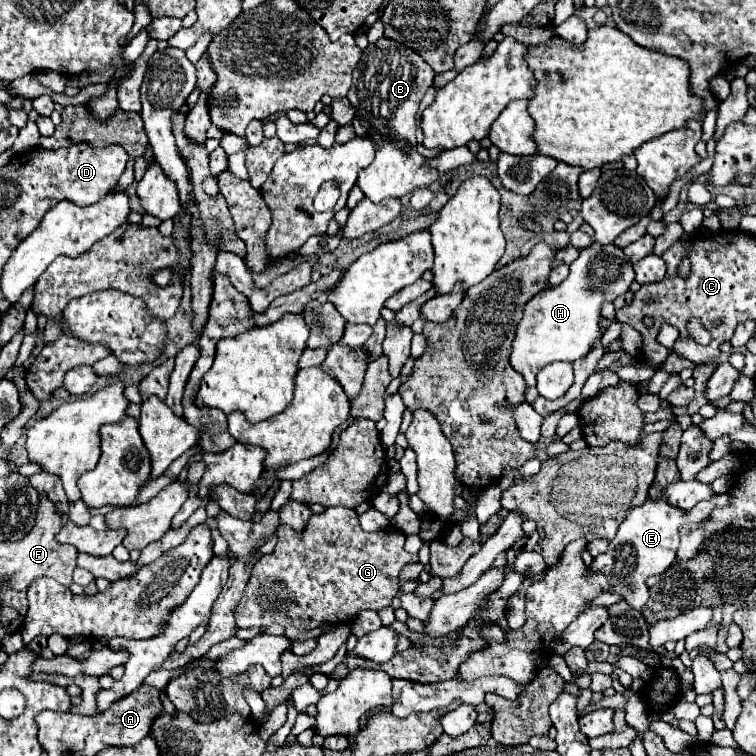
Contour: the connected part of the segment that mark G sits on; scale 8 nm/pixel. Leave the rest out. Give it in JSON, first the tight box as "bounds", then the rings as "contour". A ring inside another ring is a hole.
{"bounds":[235,508,417,630],"contour":[[[327,508],[321,514],[313,514],[301,534],[295,534],[289,526],[279,526],[275,550],[257,560],[243,600],[235,608],[237,626],[265,628],[271,622],[279,622],[281,626],[293,624],[301,630],[309,630],[311,626],[319,626],[319,622],[349,624],[361,610],[381,610],[391,606],[399,588],[399,570],[417,560],[413,554],[403,550],[403,544],[405,534],[399,530],[381,530],[365,536],[355,510],[351,508]]]}

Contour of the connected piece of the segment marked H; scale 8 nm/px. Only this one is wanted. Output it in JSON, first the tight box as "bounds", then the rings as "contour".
{"bounds":[511,244,635,386],"contour":[[[593,244],[579,252],[579,258],[571,264],[571,274],[559,286],[549,286],[535,294],[523,308],[523,318],[517,324],[513,340],[511,366],[523,374],[529,386],[535,386],[537,372],[551,362],[575,362],[585,358],[593,344],[603,338],[601,306],[629,292],[635,280],[633,266],[627,262],[621,248],[615,244]]]}

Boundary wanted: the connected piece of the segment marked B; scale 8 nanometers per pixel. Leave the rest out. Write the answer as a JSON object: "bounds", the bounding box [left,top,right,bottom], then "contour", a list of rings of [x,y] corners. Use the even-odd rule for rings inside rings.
{"bounds":[347,36,439,204],"contour":[[[381,36],[375,44],[369,44],[361,54],[359,66],[355,66],[347,98],[355,108],[355,118],[377,146],[373,162],[359,172],[357,184],[375,204],[385,198],[403,198],[405,194],[429,186],[439,178],[437,168],[431,168],[427,158],[415,150],[417,108],[425,92],[431,88],[433,78],[435,72],[415,50],[385,36]]]}

